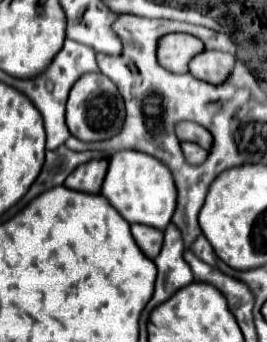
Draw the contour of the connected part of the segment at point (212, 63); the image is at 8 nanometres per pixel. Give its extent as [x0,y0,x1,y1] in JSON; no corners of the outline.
[189,50,235,86]

